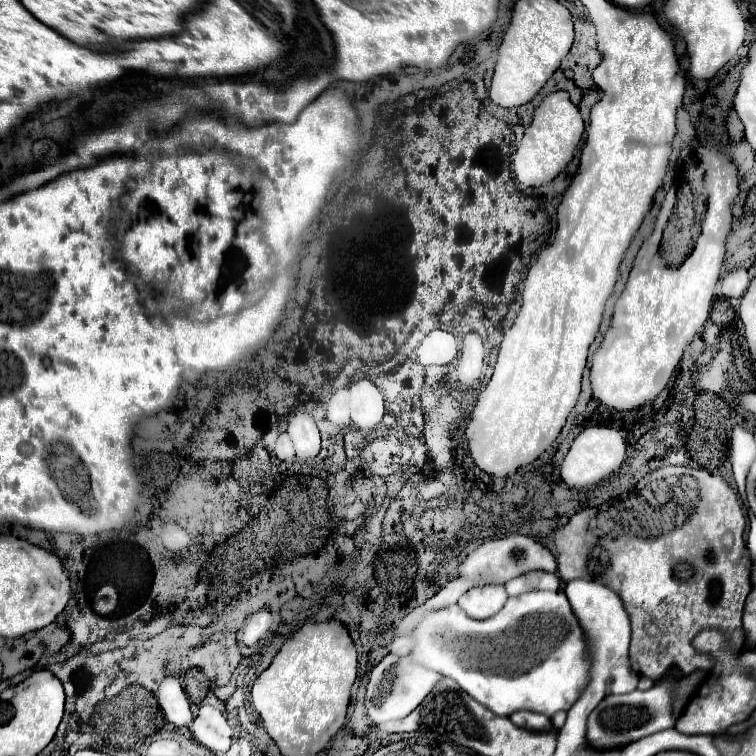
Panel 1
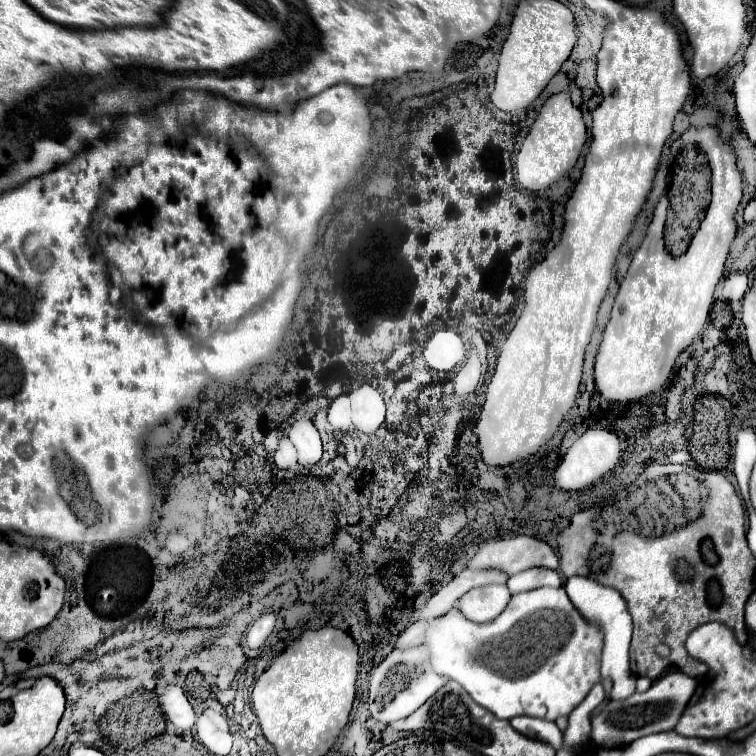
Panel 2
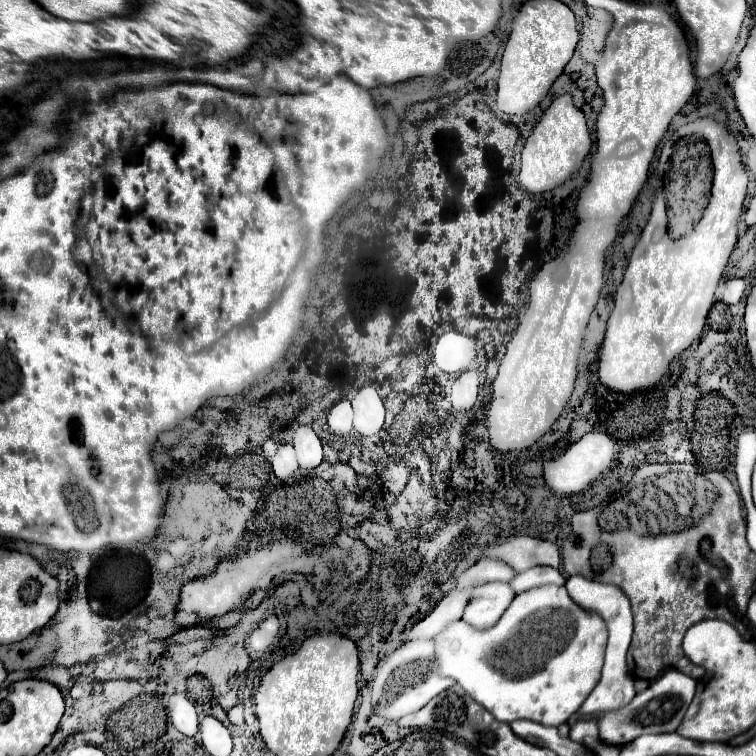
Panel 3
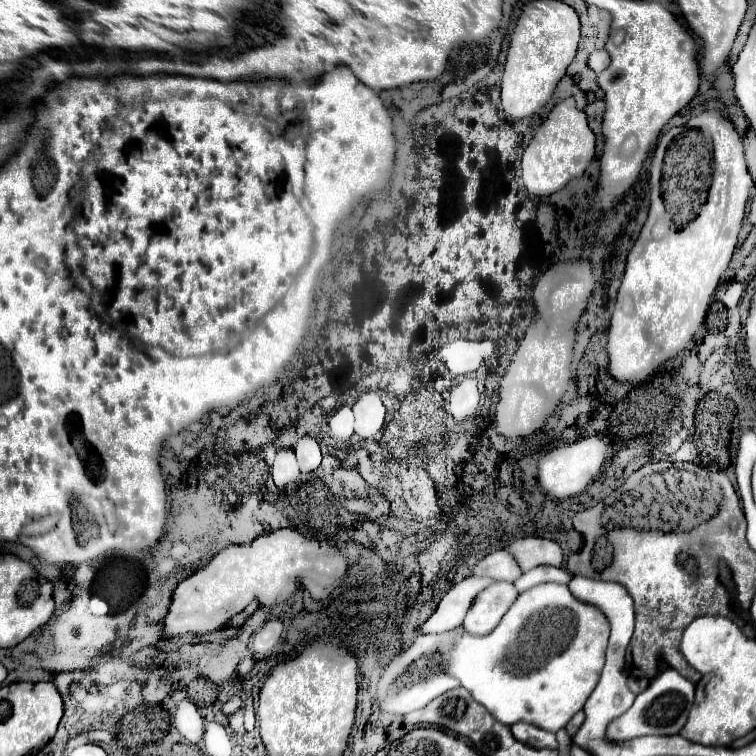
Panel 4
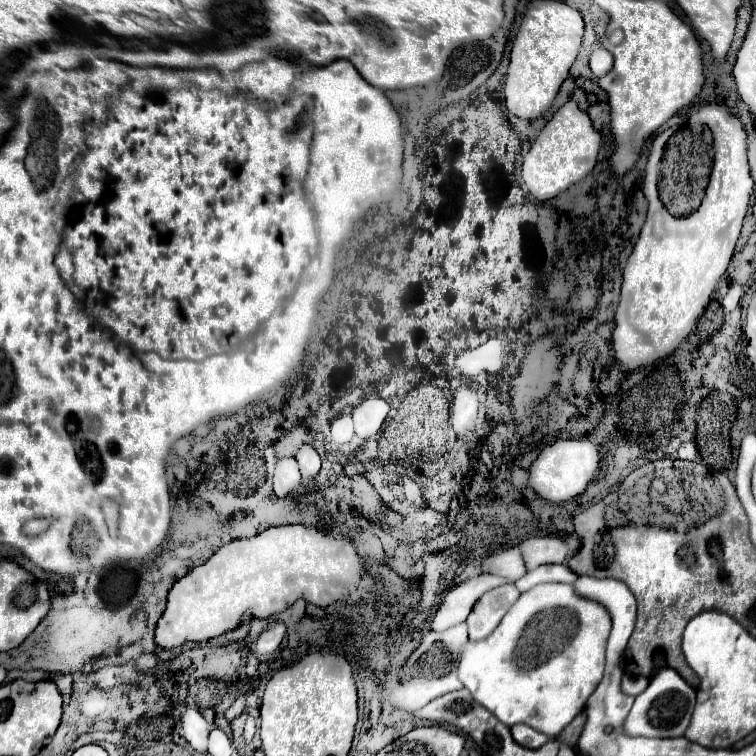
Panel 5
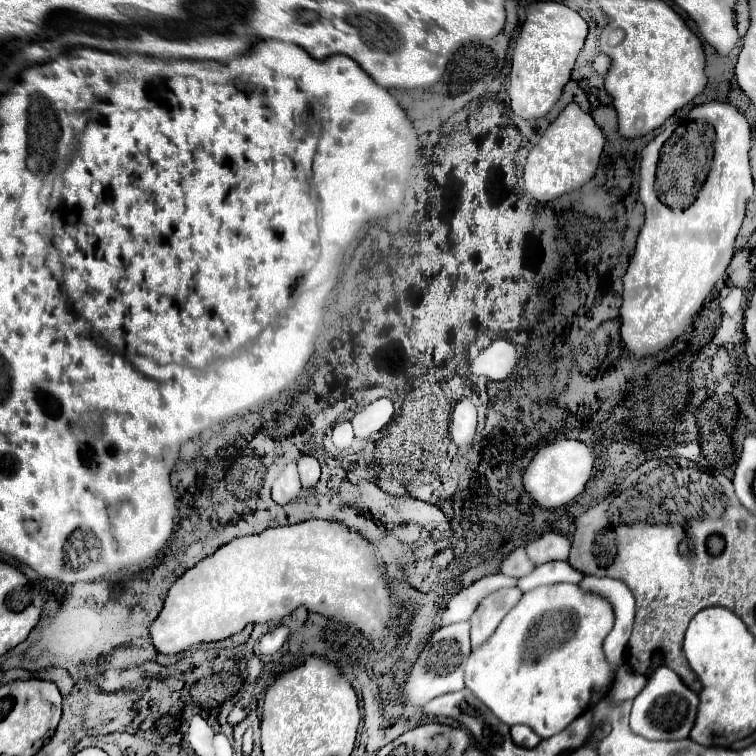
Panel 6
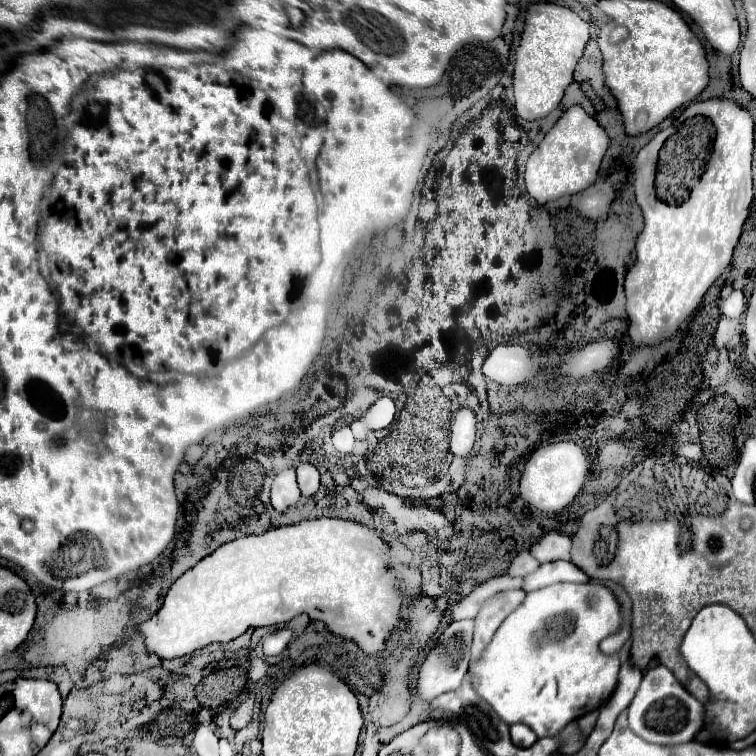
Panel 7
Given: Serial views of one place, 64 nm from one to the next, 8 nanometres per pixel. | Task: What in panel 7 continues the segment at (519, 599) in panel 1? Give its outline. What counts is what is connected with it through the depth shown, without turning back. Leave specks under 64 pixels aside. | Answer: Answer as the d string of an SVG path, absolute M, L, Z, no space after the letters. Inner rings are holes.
M552 584L534 592L528 592L524 602L502 622L484 654L470 664L470 680L474 690L484 698L492 710L506 722L522 722L530 726L538 738L556 736L568 722L598 710L612 694L620 660L618 656L606 656L598 644L616 632L622 624L620 606L614 594L604 586L594 584ZM560 620L570 620L570 630L558 626Z

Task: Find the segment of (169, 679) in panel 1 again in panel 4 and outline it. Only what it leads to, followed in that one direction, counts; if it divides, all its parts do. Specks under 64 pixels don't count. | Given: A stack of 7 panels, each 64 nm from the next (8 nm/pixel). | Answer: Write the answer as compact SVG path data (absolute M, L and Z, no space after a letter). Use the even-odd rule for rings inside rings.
M180 700L174 712L174 726L176 730L190 742L198 742L204 734L204 720L198 714L196 706L190 700Z

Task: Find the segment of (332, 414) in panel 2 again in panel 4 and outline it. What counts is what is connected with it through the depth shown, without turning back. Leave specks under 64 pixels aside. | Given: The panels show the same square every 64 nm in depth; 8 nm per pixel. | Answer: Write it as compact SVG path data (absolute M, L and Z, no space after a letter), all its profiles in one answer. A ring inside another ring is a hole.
M343 405L339 407L328 420L328 425L334 438L346 442L353 435L353 412L352 409Z

